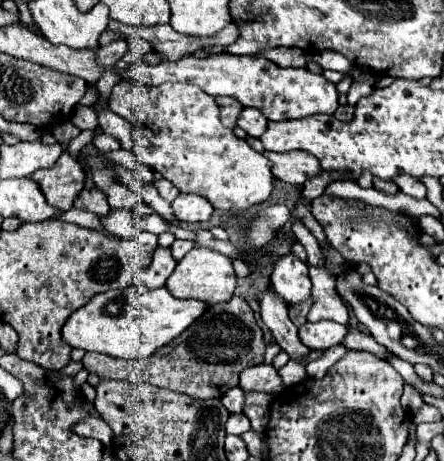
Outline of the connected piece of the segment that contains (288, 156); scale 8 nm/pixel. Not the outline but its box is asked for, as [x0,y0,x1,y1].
[265,150,321,186]

